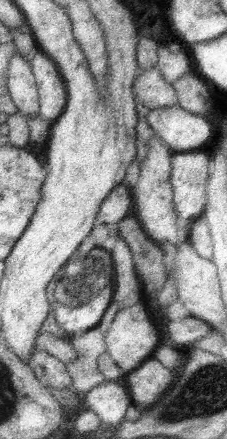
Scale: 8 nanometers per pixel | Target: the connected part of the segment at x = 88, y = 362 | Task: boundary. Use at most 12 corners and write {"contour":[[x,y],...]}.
{"contour":[[110,305],[96,329],[68,341],[76,359],[66,363],[74,391],[86,395],[106,381],[98,357],[118,309]]}

